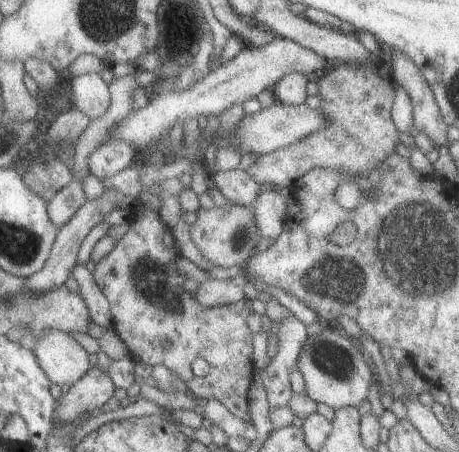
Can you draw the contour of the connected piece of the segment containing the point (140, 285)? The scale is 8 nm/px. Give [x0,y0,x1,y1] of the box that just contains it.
[92,208,252,421]

